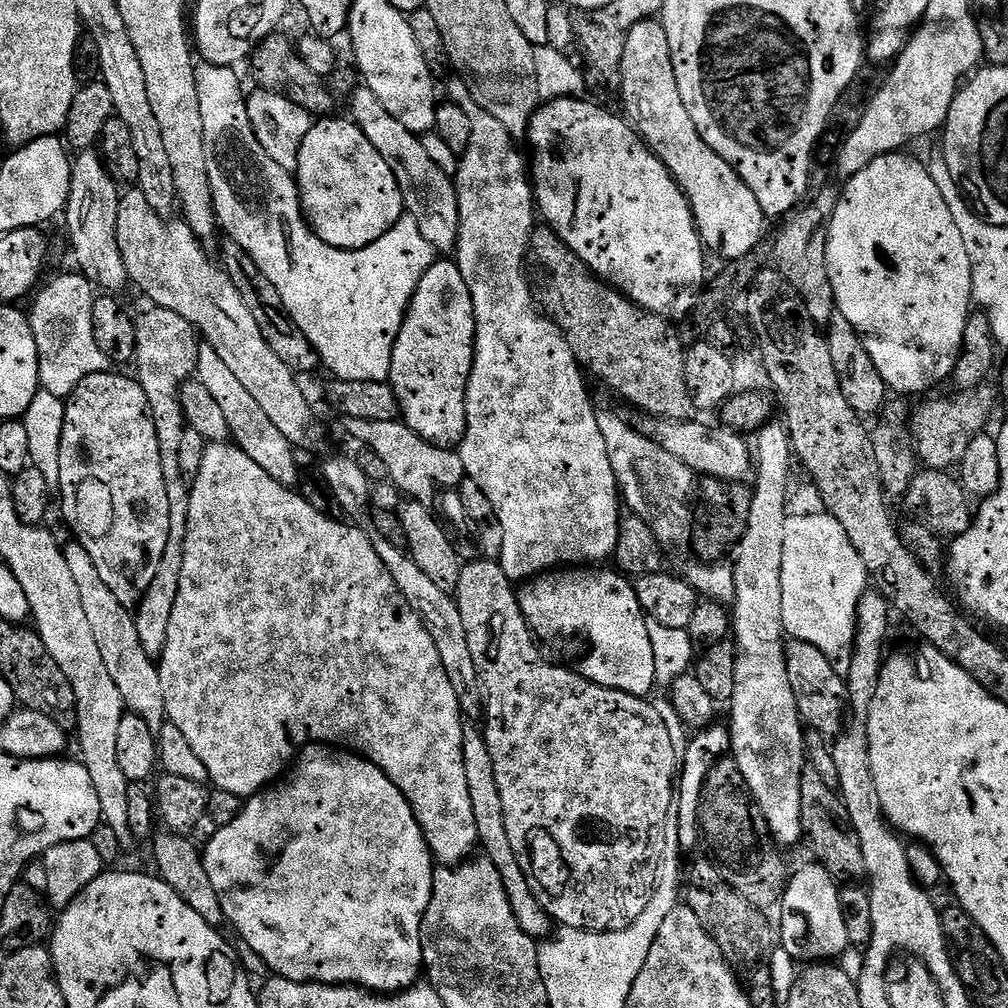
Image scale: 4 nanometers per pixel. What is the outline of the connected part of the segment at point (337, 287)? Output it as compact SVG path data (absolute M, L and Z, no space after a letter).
M200 62L196 65L198 106L202 106L202 134L206 138L206 167L210 170L210 188L214 194L214 206L219 227L222 229L223 235L238 242L238 246L242 246L242 250L246 250L246 254L250 254L250 258L254 258L258 270L262 270L262 274L266 274L266 278L270 278L270 282L278 290L278 294L282 294L284 311L296 323L298 330L302 330L302 334L306 334L306 338L314 346L319 363L323 367L325 364L333 372L331 375L335 379L349 380L350 382L385 382L390 374L390 358L394 354L394 342L398 338L398 330L402 326L404 315L408 313L408 303L412 300L418 282L422 282L422 274L426 274L426 270L430 270L430 266L436 263L438 253L434 246L423 238L418 223L409 214L401 216L400 221L389 232L382 234L382 238L378 238L378 242L353 252L322 242L322 238L316 236L315 232L309 228L308 221L304 219L304 212L300 208L300 189L296 186L293 173L282 170L282 166L278 166L278 162L274 162L270 158L270 154L266 154L266 150L262 150L262 142L258 142L258 138L254 134L254 126L248 117L246 88L240 85L236 72L235 67L227 68L207 62Z

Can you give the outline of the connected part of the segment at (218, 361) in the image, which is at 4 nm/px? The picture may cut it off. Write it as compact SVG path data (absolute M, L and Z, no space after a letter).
M201 343L195 379L200 380L202 386L206 386L206 390L210 390L210 394L218 401L218 406L222 406L222 414L226 414L226 424L230 426L231 439L236 447L250 454L250 458L254 458L254 462L258 462L258 466L262 466L262 470L266 470L266 474L270 474L276 482L295 489L300 480L300 468L296 465L297 449L280 433L278 426L270 422L262 406L254 402L254 397L246 391L242 382L238 382L226 362L222 362L221 355L212 344Z

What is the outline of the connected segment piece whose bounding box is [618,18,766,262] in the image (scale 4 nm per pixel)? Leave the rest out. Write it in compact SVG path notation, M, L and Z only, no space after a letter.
M659 19L643 20L638 26L627 29L618 91L624 95L623 111L627 119L684 191L705 249L709 253L717 252L724 262L750 254L766 236L764 211L758 206L758 198L754 198L750 186L746 186L740 175L717 152L710 150L702 134L698 134L698 126L694 126L690 110L686 110L686 102L682 102L682 94L678 94L670 42L666 42L666 30Z

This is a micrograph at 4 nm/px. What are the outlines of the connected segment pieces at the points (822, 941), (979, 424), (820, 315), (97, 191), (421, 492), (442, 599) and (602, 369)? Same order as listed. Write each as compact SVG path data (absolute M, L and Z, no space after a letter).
M819 862L811 863L791 873L784 899L778 905L778 944L793 961L839 958L850 946L840 905L840 888L832 881L833 873Z
M985 382L973 392L957 391L956 396L945 400L928 400L910 416L910 431L919 463L933 472L955 469L963 460L966 448L976 435L988 428L988 419L996 408L998 392L991 383Z
M824 188L816 197L814 196L787 221L789 224L781 230L780 236L775 237L774 260L779 272L786 278L786 282L790 282L790 286L798 290L802 302L806 302L806 310L810 310L810 318L815 324L826 326L833 314L837 312L834 286L826 270L826 246L828 245L828 227L840 201L841 193L837 189L835 192L832 188Z
M84 150L80 157L72 160L72 177L68 195L68 236L72 239L72 248L76 251L76 264L79 271L93 285L100 284L105 293L120 294L130 281L126 266L122 262L122 250L118 250L118 206L122 195L111 174L106 170L103 159L96 150Z
M348 420L346 426L354 439L361 440L384 463L385 470L392 475L393 482L405 492L403 494L405 497L432 506L435 505L436 487L456 490L466 479L459 451L440 448L436 444L426 442L400 420L390 422Z
M377 539L374 547L390 570L396 588L406 598L406 602L415 610L430 630L430 638L438 646L442 664L446 666L446 676L450 678L450 686L454 686L454 694L458 694L458 706L469 721L484 716L484 695L478 682L478 669L474 666L474 657L470 654L470 642L466 642L466 626L462 626L462 614L458 610L455 599L449 593L438 590L433 580L412 561L405 550L395 548L383 539Z
M547 226L533 231L532 240L528 243L526 271L541 309L560 327L566 342L570 342L570 350L574 350L574 358L585 373L593 372L606 387L613 388L622 399L629 400L634 407L641 408L651 417L672 421L697 419L698 409L686 386L686 346L671 321L639 308L612 285L604 283Z

